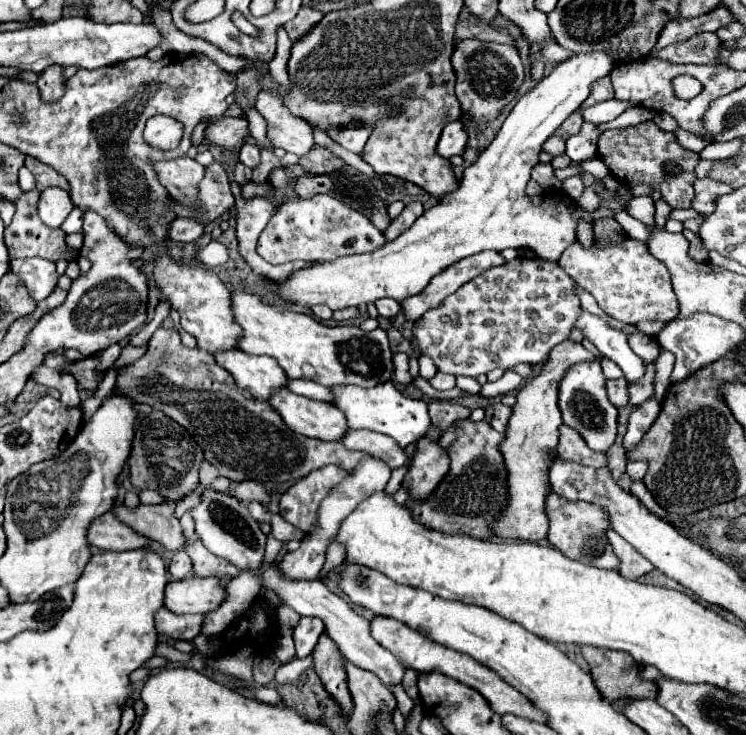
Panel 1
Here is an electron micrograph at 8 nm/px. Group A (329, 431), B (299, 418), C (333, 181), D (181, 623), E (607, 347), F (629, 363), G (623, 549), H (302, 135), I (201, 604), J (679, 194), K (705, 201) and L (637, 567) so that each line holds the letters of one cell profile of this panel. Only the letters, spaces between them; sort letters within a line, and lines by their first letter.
A B
C
D
E F
G L
H
I
J
K

